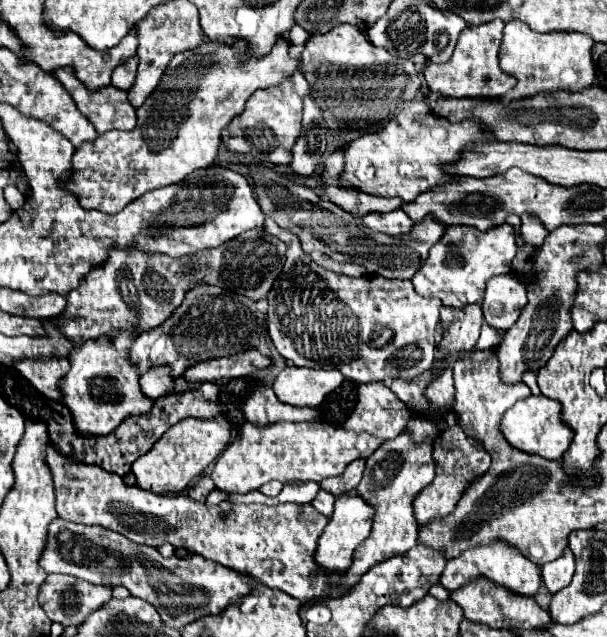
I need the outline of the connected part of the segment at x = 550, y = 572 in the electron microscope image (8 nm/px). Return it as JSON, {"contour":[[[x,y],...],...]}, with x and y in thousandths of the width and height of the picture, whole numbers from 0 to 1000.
{"contour":[[[932,860],[923,876],[896,885],[893,892],[893,911],[906,932],[936,920],[942,911],[942,901],[946,901],[946,873],[939,860]]]}

